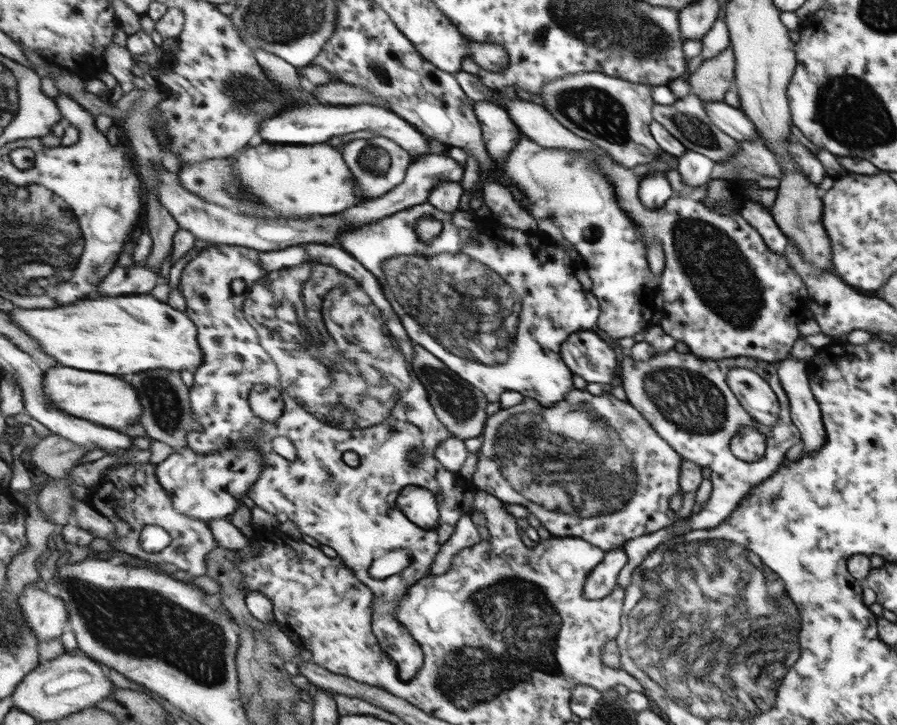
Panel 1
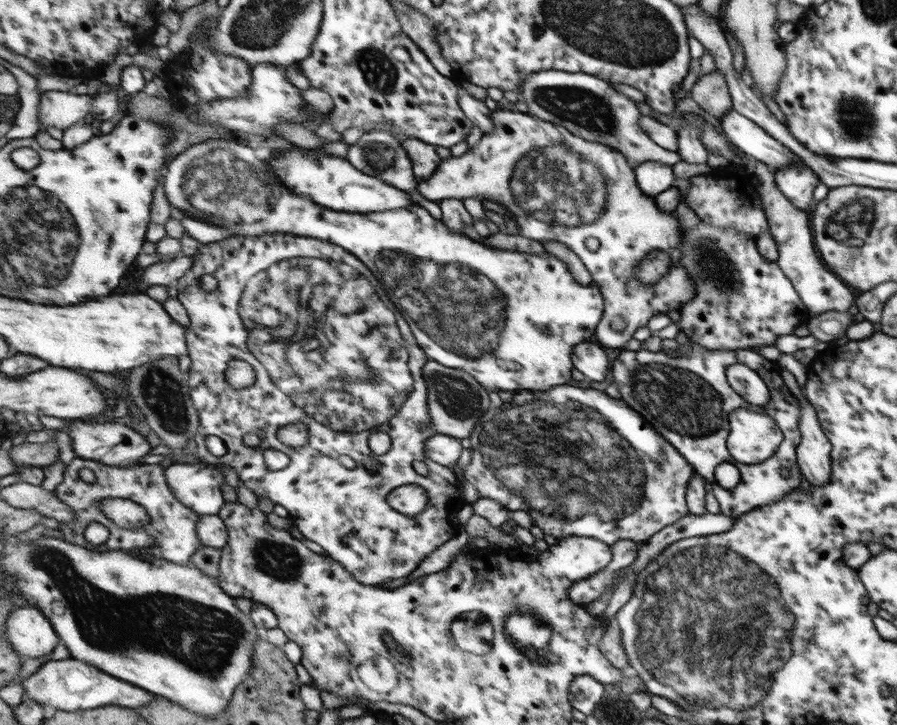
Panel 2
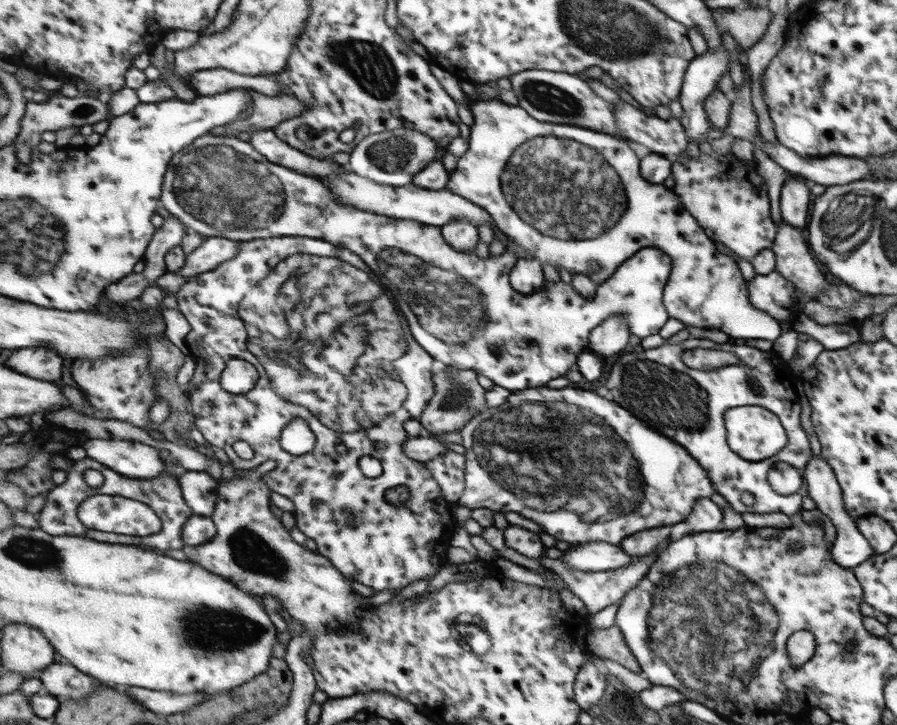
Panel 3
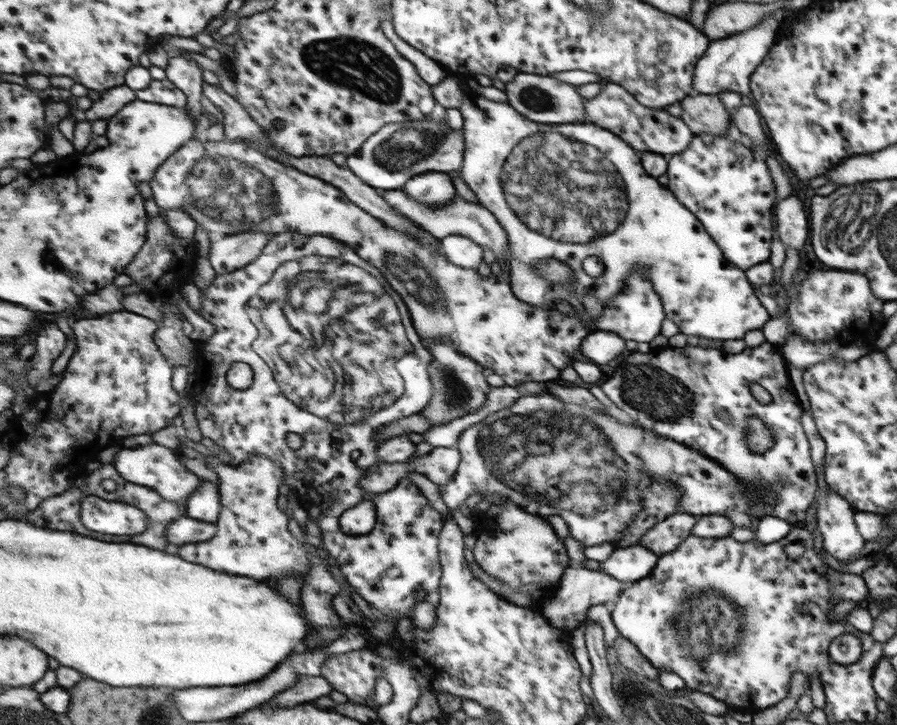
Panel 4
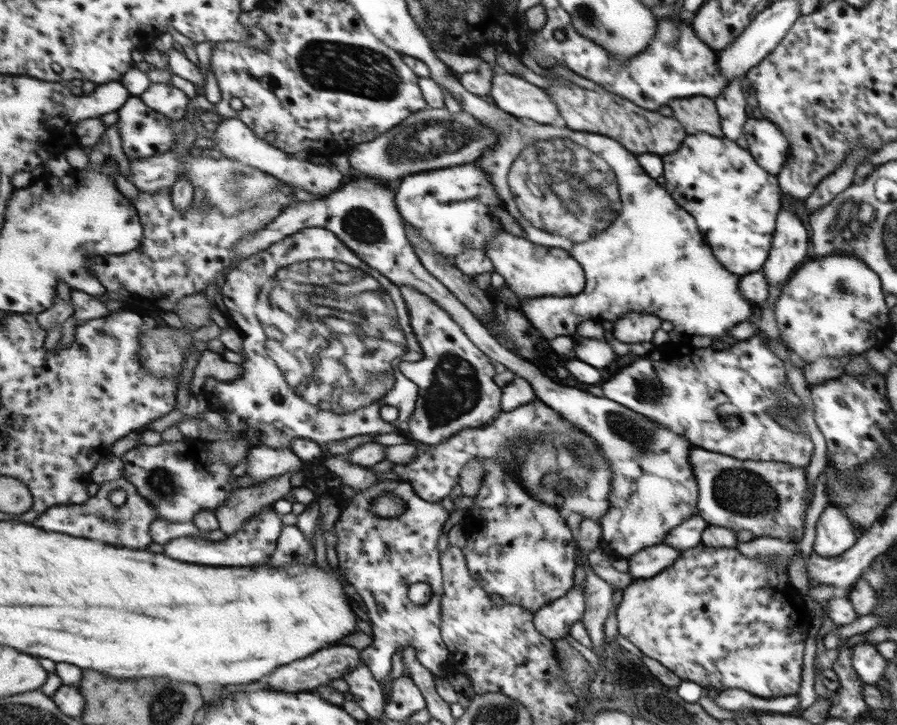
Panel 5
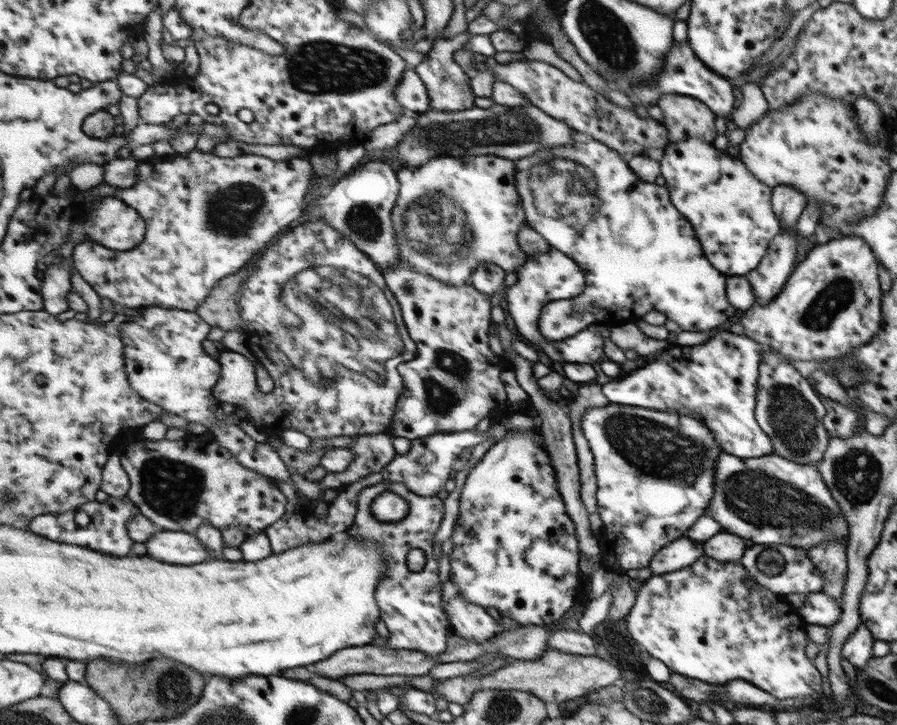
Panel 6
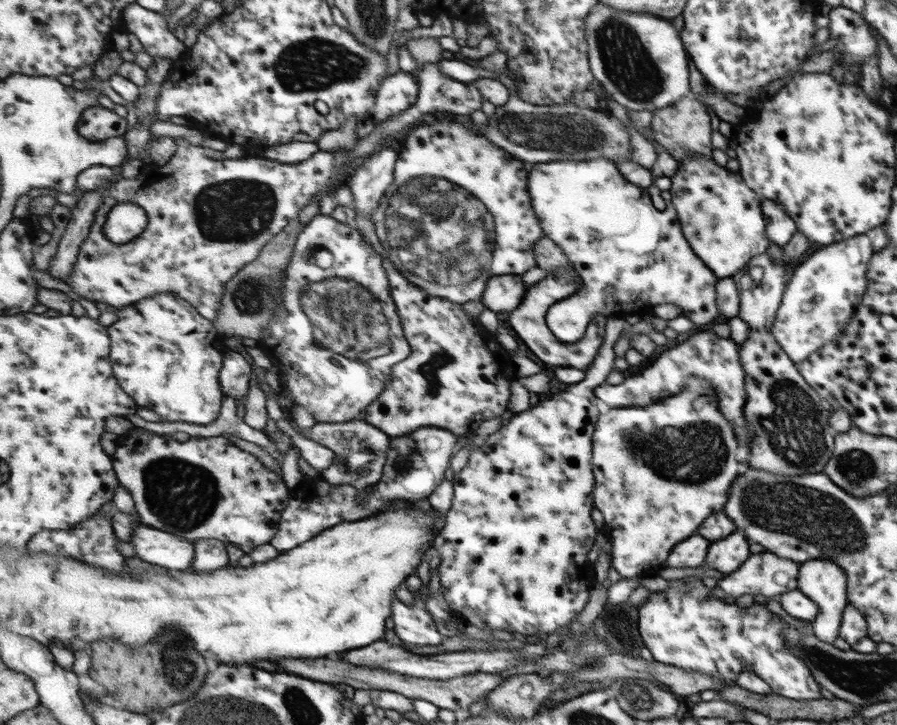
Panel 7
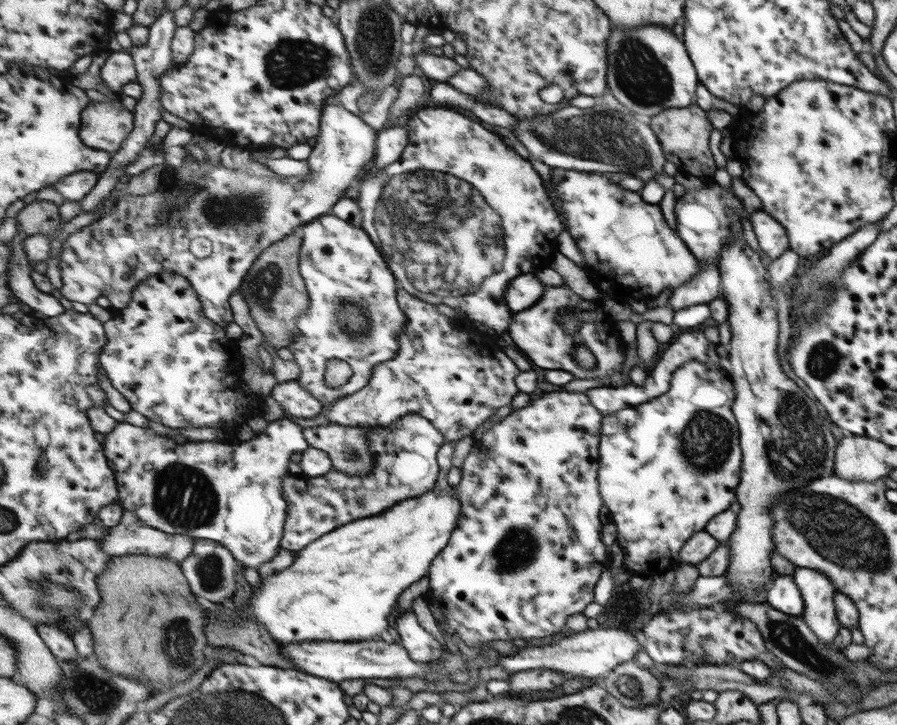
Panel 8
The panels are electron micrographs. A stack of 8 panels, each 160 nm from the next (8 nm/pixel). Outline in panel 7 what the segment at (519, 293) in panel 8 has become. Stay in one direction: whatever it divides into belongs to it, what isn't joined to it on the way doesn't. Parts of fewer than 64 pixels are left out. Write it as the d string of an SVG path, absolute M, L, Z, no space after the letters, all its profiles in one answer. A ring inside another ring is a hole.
M509 274L492 276L489 278L482 302L486 308L495 313L511 313L524 301L527 286L521 276L509 276Z

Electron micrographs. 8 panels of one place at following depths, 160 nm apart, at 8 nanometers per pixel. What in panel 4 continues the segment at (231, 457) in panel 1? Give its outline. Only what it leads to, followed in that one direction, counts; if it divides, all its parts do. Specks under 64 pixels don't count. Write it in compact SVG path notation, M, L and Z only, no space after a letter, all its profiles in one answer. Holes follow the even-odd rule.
M201 480L201 486L191 495L187 507L191 518L217 523L223 508L217 484Z

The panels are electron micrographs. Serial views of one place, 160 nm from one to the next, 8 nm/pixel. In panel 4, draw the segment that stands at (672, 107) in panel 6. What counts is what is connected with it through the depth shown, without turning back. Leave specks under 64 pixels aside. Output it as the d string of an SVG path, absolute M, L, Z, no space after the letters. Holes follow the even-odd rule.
M692 94L680 107L679 118L693 135L727 136L730 118L717 95Z

